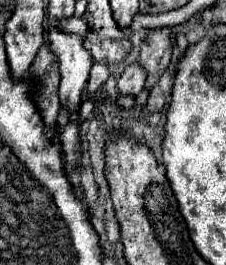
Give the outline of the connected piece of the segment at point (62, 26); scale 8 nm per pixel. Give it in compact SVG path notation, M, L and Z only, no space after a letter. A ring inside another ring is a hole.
M71 16L71 18L63 18L59 22L59 30L63 30L65 34L77 34L77 36L83 36L87 34L87 24L77 18L77 16Z

